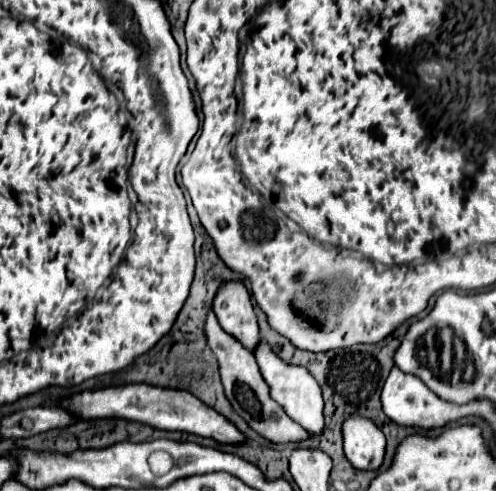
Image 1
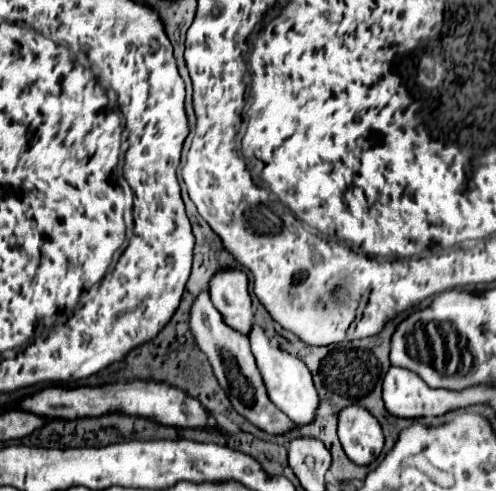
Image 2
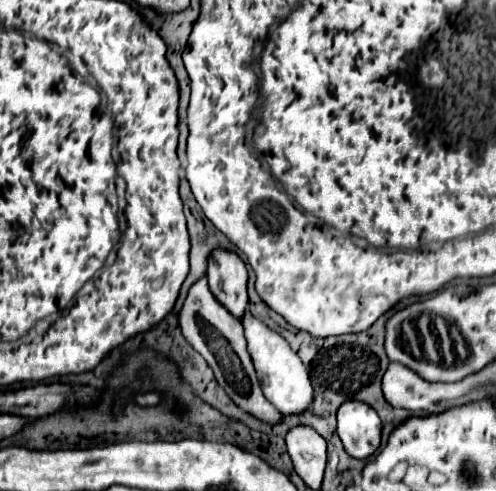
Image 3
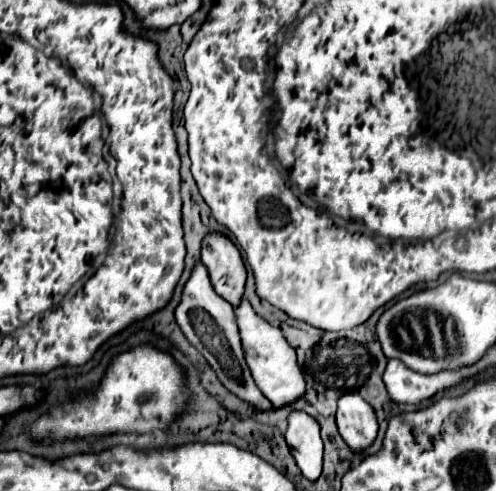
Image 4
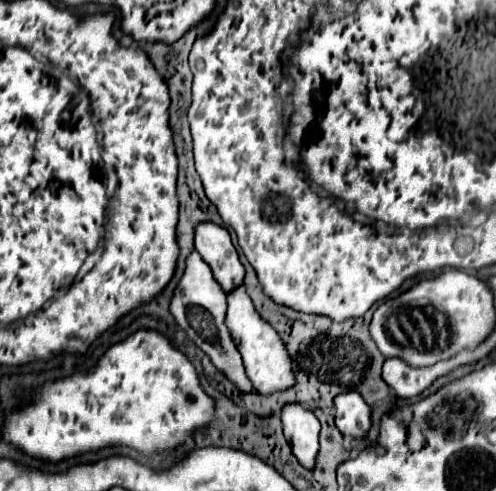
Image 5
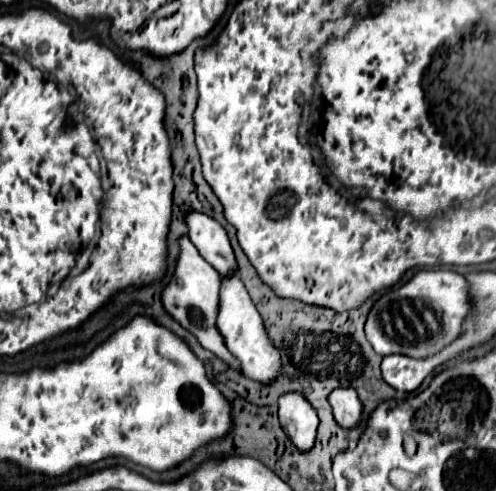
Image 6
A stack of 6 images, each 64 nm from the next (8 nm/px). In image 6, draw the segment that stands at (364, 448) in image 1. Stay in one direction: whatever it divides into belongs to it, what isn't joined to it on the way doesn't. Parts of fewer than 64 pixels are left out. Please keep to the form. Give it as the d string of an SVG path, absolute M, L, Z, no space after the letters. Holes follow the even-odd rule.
M336 388L328 400L334 410L334 418L342 428L352 430L360 426L364 406L354 388Z

